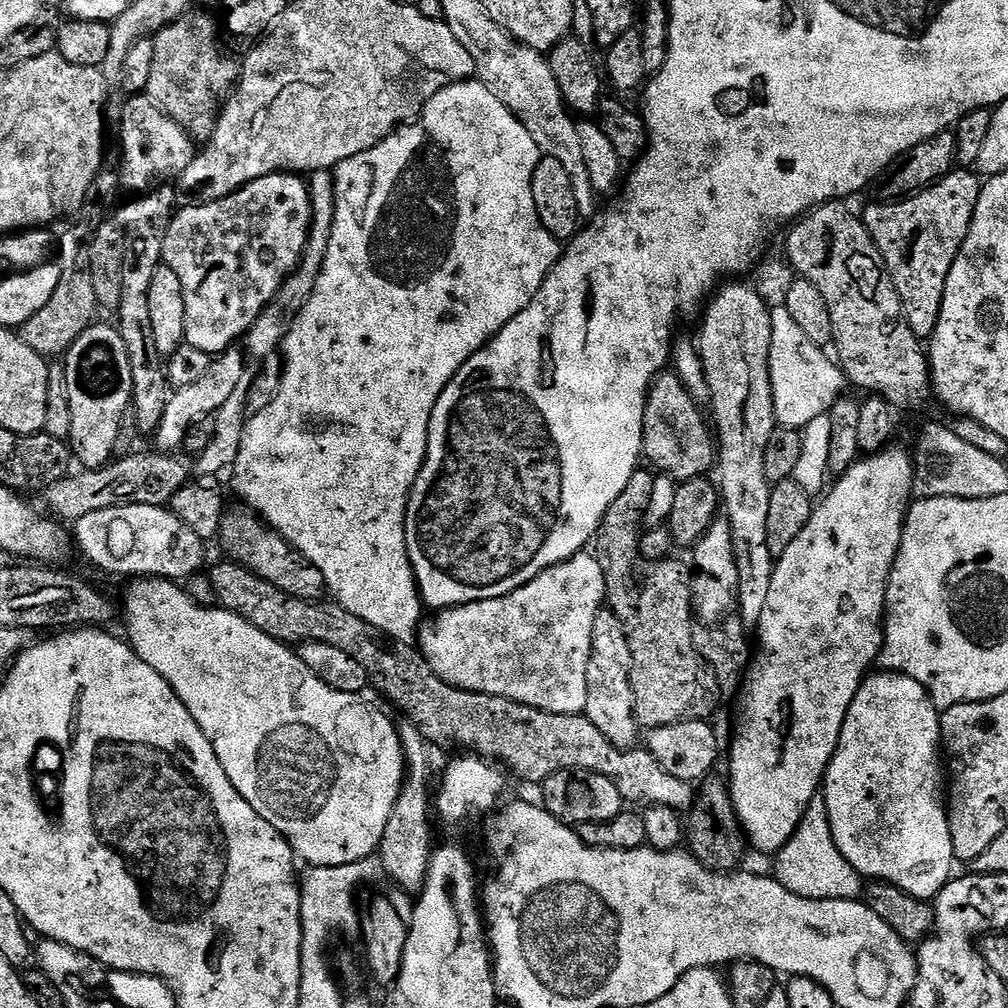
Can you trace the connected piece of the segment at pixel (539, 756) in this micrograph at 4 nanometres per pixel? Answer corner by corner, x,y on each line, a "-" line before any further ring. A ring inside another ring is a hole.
235,562
223,563
214,565
210,570
219,607
238,614
238,618
246,618
250,626
258,626
258,630
270,634
270,638
281,640
283,644
325,644
342,650
342,654
350,654
350,658
354,658
354,662
358,662
358,666
368,672
371,687
376,687
386,699
393,700
408,715
405,717
424,735
429,745
453,744
456,748
473,748
477,757
489,762
499,762
509,773
512,771
514,775
521,776
536,786
543,785
550,774
558,774
562,770
590,770
610,778
610,782
618,786
618,794
622,794
625,802
632,806
672,808
677,814
684,814
695,802
697,789
689,781
674,778
674,774
666,774
666,770
662,770
662,766
658,766
656,759
643,747
627,749
614,746
614,742
610,742
610,738
606,738
606,734
602,734
602,730
598,730
598,726
594,726
594,722
590,722
587,716
543,712
510,698
467,692
450,686
442,682
442,678
438,678
434,670
430,670
430,666
424,661
423,652
387,639
384,633
370,626
370,622
362,622
358,614
350,614
342,605
294,598
286,594
286,590
278,590
278,586
266,582
261,576
255,576
249,568

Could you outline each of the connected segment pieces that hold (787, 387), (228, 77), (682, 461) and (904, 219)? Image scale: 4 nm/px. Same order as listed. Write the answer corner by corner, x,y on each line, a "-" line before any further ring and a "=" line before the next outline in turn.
773,307
771,314
772,341
768,369
772,379
776,422
782,428
803,430
814,418
831,412
834,402
845,391
846,377
839,363
831,355
828,357
821,345
806,338
798,322
790,318
788,308
=
193,11
166,26
154,37
154,67
146,89
174,121
181,124
196,142
212,139
216,122
240,82
242,64
220,49
222,28
204,12
=
661,374
653,380
644,411
643,455
653,464
653,469
660,468
656,470
677,482
708,476
718,460
713,429
709,421
708,424
704,421
700,408
701,405
688,393
687,386
680,381
679,376
=
953,170
943,176
929,188
922,191
922,198
916,195
891,202
872,202
862,219
876,243
877,249
884,259
885,266
892,276
897,288
898,298
904,307
904,316
910,329
919,338
931,338
938,326
938,318
942,310
942,298
946,290
946,278
950,274
950,266
954,266
954,258
960,253
962,242
972,225
972,215
980,197
982,180
975,171

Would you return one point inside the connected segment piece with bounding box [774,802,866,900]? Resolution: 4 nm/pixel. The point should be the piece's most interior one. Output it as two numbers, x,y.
811,865

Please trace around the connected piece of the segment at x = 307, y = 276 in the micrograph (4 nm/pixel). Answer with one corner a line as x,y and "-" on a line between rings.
331,171
313,172
310,176
310,191
312,193
312,225
308,231
308,241
304,257
300,260
300,265
296,271
285,280
280,293
262,310
262,314
254,322
254,326
248,331
246,337
246,356
249,361
245,363
242,382
234,389
234,394
230,394
223,406
216,411
216,430
214,438
210,440
210,446
202,450
196,457
197,477
220,476
223,468
231,469
238,458
238,450
242,450
242,434
248,410
248,391
250,386
254,386
254,380
260,370
259,362
270,358
270,354
280,352
283,342
290,334
294,326
296,316
308,305
310,298
316,289
318,274
322,274
322,266
326,262
326,252
330,250
330,238
334,230
334,216
336,214
336,190
334,187
334,176

